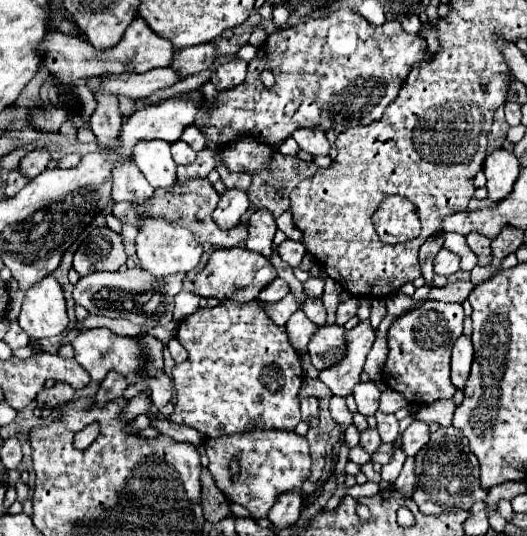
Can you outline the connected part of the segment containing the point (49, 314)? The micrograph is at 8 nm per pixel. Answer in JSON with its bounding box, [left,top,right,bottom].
[19,275,67,339]

